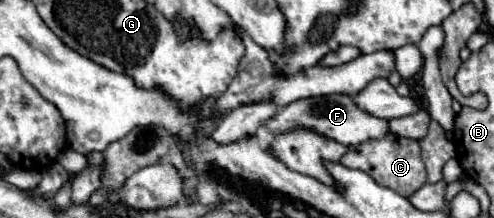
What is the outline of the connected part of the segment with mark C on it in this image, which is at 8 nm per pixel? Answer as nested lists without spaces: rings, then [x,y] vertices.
[[[387,134],[387,138],[363,142],[359,146],[349,146],[349,152],[341,158],[341,164],[369,174],[379,186],[395,190],[397,194],[405,198],[409,198],[413,192],[417,192],[427,182],[427,172],[421,160],[419,142],[409,140],[409,138],[399,138],[395,134]]]

